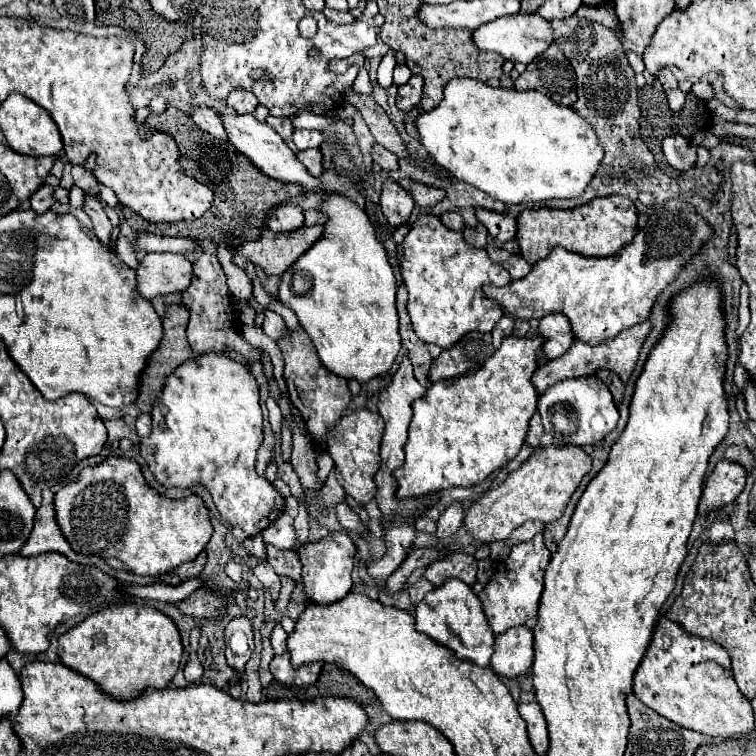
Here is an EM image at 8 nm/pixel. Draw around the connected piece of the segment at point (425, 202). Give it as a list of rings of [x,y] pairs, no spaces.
[[[400,179],[400,185],[412,193],[416,205],[422,205],[422,207],[430,207],[430,205],[436,205],[440,203],[446,193],[438,187],[430,187],[430,185],[424,185],[424,183],[418,183],[418,181],[412,181],[412,179]]]

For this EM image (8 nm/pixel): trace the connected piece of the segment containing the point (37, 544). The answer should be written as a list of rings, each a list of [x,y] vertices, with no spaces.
[[[44,489],[42,493],[42,505],[36,511],[32,535],[26,541],[26,545],[20,549],[20,555],[32,557],[44,551],[56,551],[56,553],[66,555],[70,561],[78,561],[78,555],[70,549],[66,537],[60,533],[60,527],[56,525],[54,493],[50,489]]]

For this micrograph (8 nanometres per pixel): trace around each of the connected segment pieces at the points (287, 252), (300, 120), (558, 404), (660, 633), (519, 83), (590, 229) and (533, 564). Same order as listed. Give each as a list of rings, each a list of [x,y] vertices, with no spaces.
[[[322,225],[302,227],[292,233],[272,233],[270,229],[264,229],[260,241],[240,245],[238,255],[244,255],[254,265],[260,265],[266,273],[282,275],[300,255],[312,247],[312,243],[322,237],[322,231]]]
[[[302,111],[291,118],[291,122],[296,129],[311,129],[323,131],[330,127],[333,119],[330,117],[315,115],[308,111]]]
[[[598,377],[568,379],[546,389],[538,399],[538,413],[542,417],[544,431],[560,443],[570,445],[596,445],[602,441],[618,423],[618,409],[608,387]]]
[[[664,615],[658,617],[652,641],[634,673],[634,695],[672,723],[698,733],[730,739],[754,731],[754,709],[734,681],[726,649],[686,633]]]
[[[554,43],[526,67],[526,71],[514,81],[514,89],[540,91],[560,105],[574,105],[578,101],[572,63],[566,61],[564,53]]]
[[[610,195],[592,199],[592,203],[574,209],[524,209],[516,217],[516,241],[520,245],[522,257],[532,265],[548,257],[554,247],[564,247],[568,251],[588,257],[610,257],[632,241],[638,231],[636,223],[636,205],[622,195]]]
[[[542,533],[532,537],[532,541],[514,545],[508,559],[500,563],[490,583],[478,593],[482,601],[482,609],[488,617],[488,625],[492,627],[494,635],[508,631],[510,627],[528,627],[532,629],[538,621],[538,603],[544,589],[544,571],[550,561],[550,551],[544,545]]]

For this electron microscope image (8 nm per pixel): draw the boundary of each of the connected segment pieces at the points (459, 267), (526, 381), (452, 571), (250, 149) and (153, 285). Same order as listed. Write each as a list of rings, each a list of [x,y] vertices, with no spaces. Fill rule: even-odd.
[[[420,215],[404,237],[402,247],[400,275],[408,289],[408,313],[414,333],[424,343],[452,349],[462,335],[474,329],[480,329],[482,333],[490,333],[494,329],[504,311],[484,295],[482,285],[508,285],[512,279],[508,271],[490,261],[484,249],[468,245],[462,231],[448,229],[436,215]]]
[[[504,337],[502,347],[480,369],[452,377],[452,381],[438,381],[426,391],[424,397],[412,403],[414,417],[410,421],[408,441],[404,445],[406,463],[394,471],[398,481],[396,495],[400,499],[420,497],[450,487],[474,487],[476,483],[482,483],[492,471],[504,467],[518,455],[520,447],[524,445],[528,421],[536,411],[538,393],[532,385],[532,375],[538,369],[536,359],[542,351],[542,345],[544,337]]]
[[[452,553],[432,565],[426,567],[424,577],[434,585],[440,587],[446,579],[458,577],[468,585],[474,585],[476,581],[476,557],[466,553]]]
[[[222,113],[220,115],[220,121],[224,125],[224,131],[228,135],[228,141],[240,151],[244,153],[262,173],[266,173],[268,177],[272,179],[278,179],[278,181],[288,181],[288,183],[298,183],[302,185],[306,191],[312,191],[312,189],[318,189],[320,183],[316,177],[308,175],[304,165],[296,159],[296,153],[282,141],[282,137],[266,125],[266,121],[258,121],[254,117],[254,113],[244,113],[244,115],[238,115],[238,113]]]
[[[146,253],[136,269],[138,291],[146,299],[180,293],[192,283],[192,261],[180,253]]]

